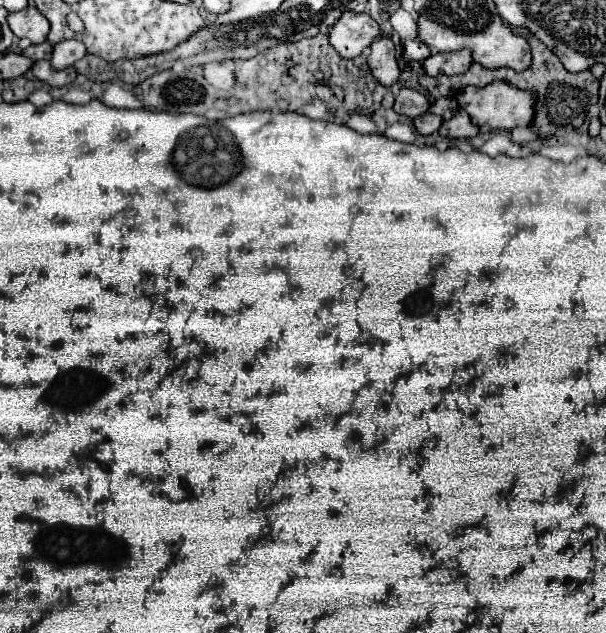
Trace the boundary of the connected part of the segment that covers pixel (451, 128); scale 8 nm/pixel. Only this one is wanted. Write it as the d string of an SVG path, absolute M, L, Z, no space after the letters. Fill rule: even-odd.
M460 110L454 118L442 122L440 126L440 136L446 136L446 138L474 138L478 134L478 126L474 126L470 122L470 116Z

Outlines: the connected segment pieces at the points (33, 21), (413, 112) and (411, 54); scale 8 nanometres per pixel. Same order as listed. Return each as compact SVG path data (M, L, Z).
M28 6L20 12L10 12L8 24L18 38L28 38L34 44L44 42L50 32L50 22L34 6Z
M400 88L396 102L394 102L394 112L410 116L410 118L416 118L416 116L428 112L428 108L430 108L428 98L422 92L412 90L412 88Z
M418 38L416 40L402 40L402 58L404 60L424 62L430 54L432 54L430 48L424 42L420 42Z

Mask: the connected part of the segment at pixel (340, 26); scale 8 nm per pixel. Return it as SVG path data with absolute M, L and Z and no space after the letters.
M344 12L330 30L330 44L342 58L356 58L380 36L380 26L368 14Z

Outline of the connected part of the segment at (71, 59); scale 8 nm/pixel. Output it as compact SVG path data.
M64 40L64 42L58 42L52 50L52 68L60 70L60 68L66 68L66 66L72 66L76 60L84 58L86 56L86 48L82 42L78 40Z

